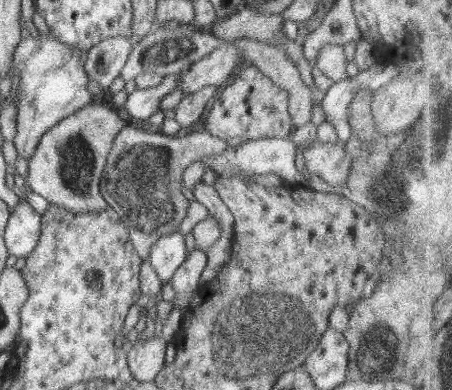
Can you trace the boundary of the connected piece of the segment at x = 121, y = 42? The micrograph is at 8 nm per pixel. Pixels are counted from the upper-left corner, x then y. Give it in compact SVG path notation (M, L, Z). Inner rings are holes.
M125 35L103 39L85 53L84 67L89 80L95 80L105 90L120 75L132 51L133 42Z

